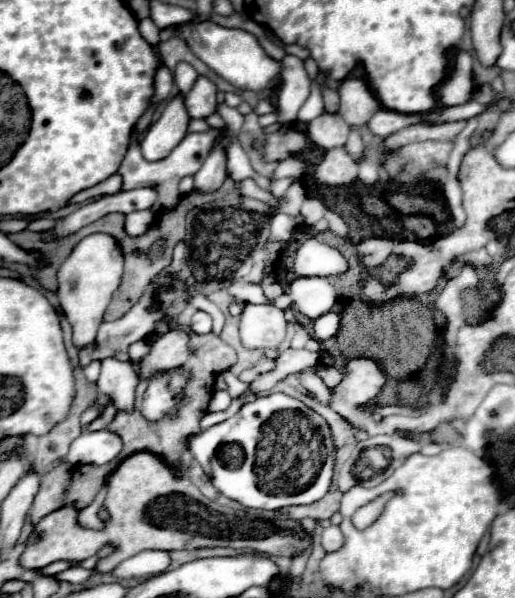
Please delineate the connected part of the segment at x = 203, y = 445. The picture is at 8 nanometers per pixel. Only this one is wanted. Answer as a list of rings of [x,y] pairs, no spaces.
[[[281,392],[257,396],[253,402],[245,404],[229,420],[197,436],[191,436],[187,440],[187,448],[195,456],[195,460],[199,460],[199,464],[211,478],[213,486],[223,496],[237,500],[247,508],[279,510],[285,506],[313,504],[327,494],[333,478],[333,468],[335,468],[335,454],[333,450],[329,450],[329,446],[325,446],[321,438],[321,430],[317,428],[317,416],[319,414],[313,412],[309,406]]]

